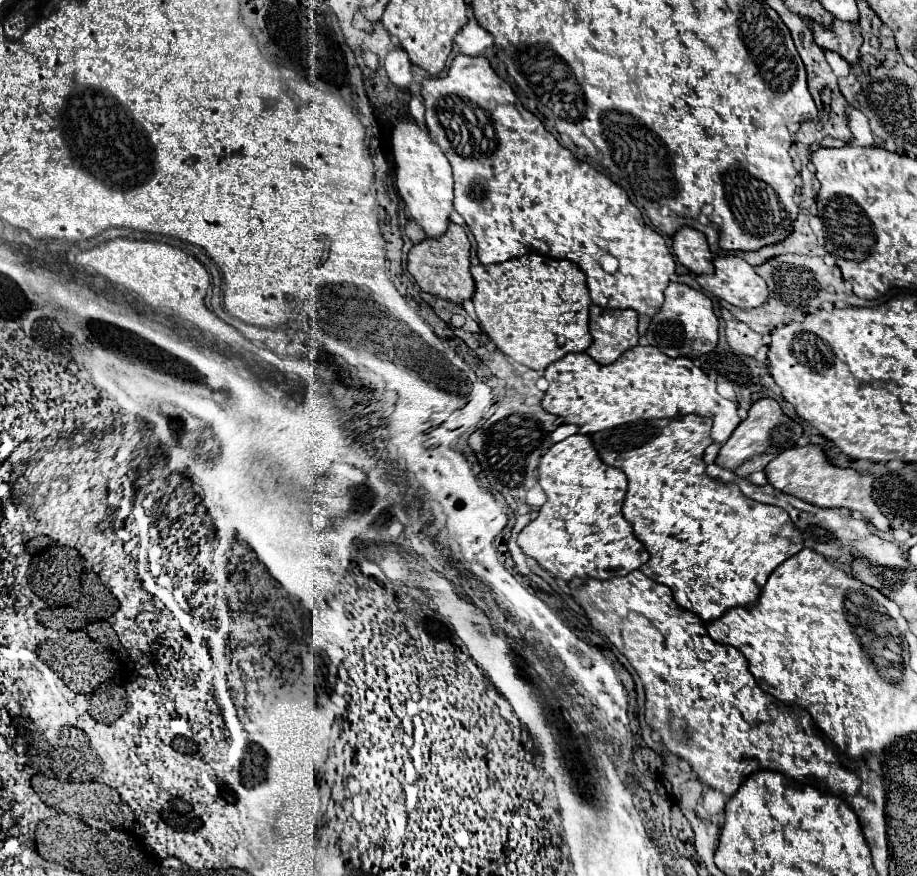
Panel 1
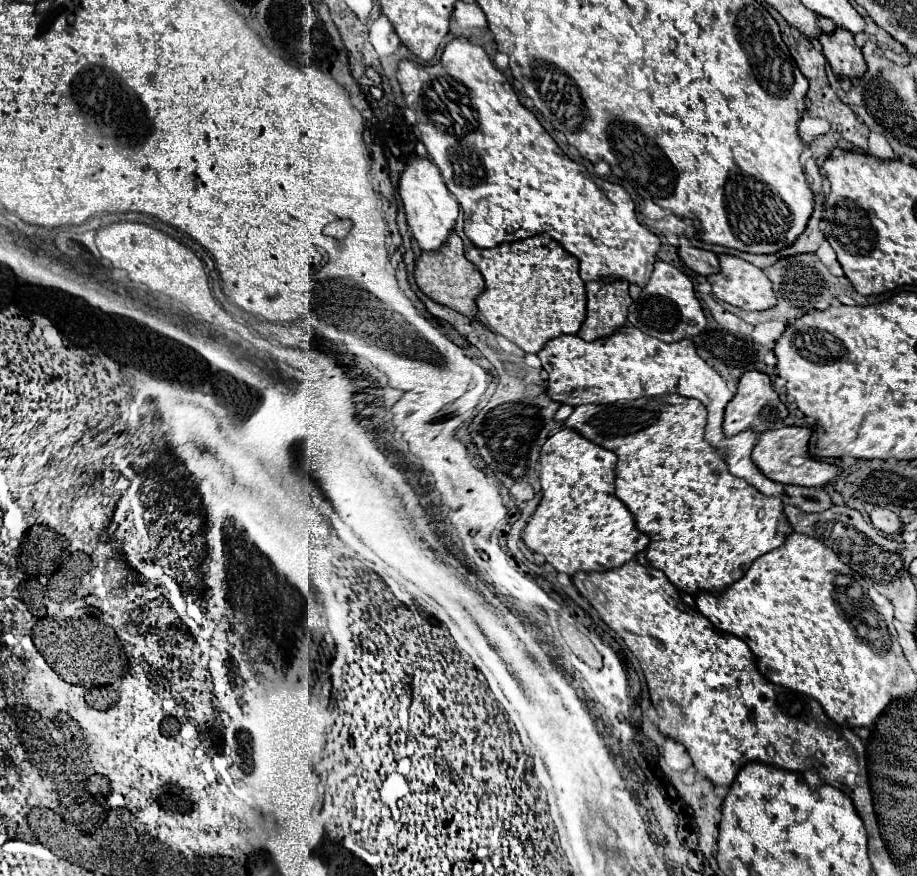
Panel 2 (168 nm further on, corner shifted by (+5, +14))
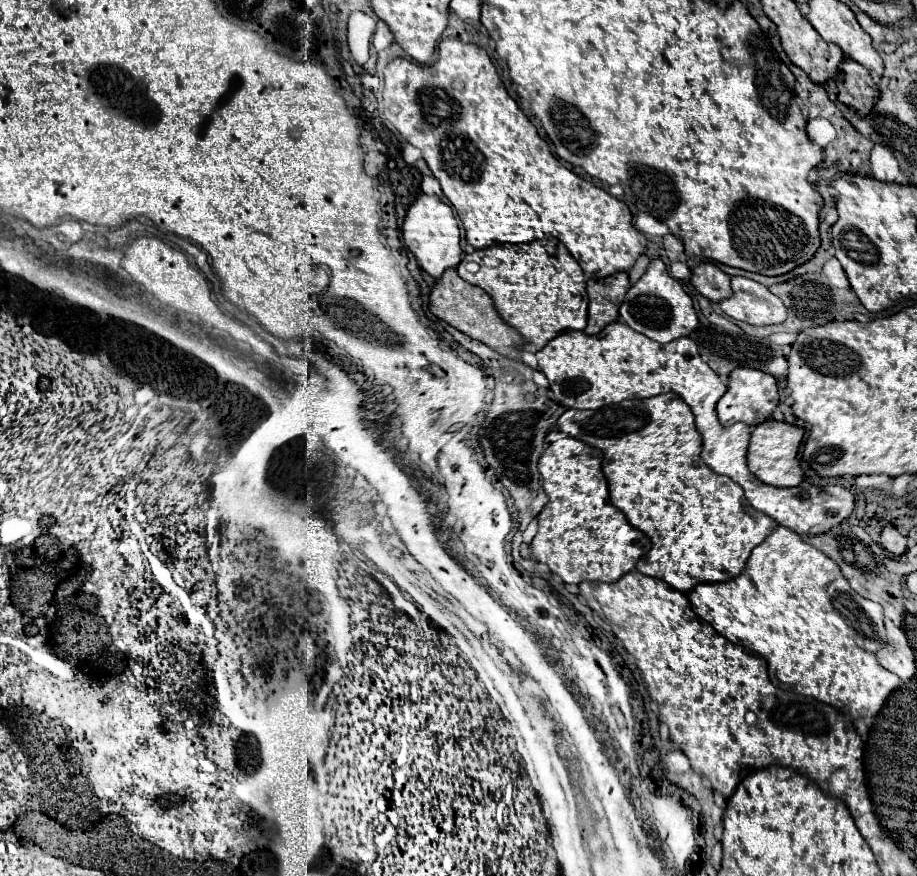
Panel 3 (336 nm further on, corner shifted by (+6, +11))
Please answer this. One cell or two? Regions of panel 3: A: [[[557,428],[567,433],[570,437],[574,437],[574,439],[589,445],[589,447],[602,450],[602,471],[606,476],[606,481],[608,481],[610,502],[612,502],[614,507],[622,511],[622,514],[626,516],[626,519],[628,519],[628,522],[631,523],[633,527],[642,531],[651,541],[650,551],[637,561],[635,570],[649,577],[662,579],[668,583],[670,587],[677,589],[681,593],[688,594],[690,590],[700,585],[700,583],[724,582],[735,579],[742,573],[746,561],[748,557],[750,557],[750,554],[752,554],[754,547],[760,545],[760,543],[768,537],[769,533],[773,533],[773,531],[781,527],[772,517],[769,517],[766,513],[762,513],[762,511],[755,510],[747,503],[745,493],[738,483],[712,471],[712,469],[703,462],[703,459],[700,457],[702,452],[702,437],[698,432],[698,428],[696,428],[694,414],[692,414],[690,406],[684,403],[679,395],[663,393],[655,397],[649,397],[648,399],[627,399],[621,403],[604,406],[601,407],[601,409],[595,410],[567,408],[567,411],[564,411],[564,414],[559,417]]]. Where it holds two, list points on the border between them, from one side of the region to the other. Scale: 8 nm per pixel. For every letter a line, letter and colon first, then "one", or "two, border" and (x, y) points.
A: one

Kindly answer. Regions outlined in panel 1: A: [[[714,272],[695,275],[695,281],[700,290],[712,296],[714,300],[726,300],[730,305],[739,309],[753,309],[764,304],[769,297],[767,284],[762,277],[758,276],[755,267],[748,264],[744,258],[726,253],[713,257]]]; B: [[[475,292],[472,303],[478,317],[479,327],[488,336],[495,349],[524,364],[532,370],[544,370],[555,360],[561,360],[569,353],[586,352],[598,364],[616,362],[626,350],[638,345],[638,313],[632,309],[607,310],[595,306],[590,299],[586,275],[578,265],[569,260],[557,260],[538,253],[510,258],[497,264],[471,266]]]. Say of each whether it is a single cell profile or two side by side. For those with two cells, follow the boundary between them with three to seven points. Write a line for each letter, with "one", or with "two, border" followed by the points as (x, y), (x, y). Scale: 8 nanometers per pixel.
A: one
B: two, border (593, 303), (588, 308), (588, 330), (592, 340), (585, 351)

